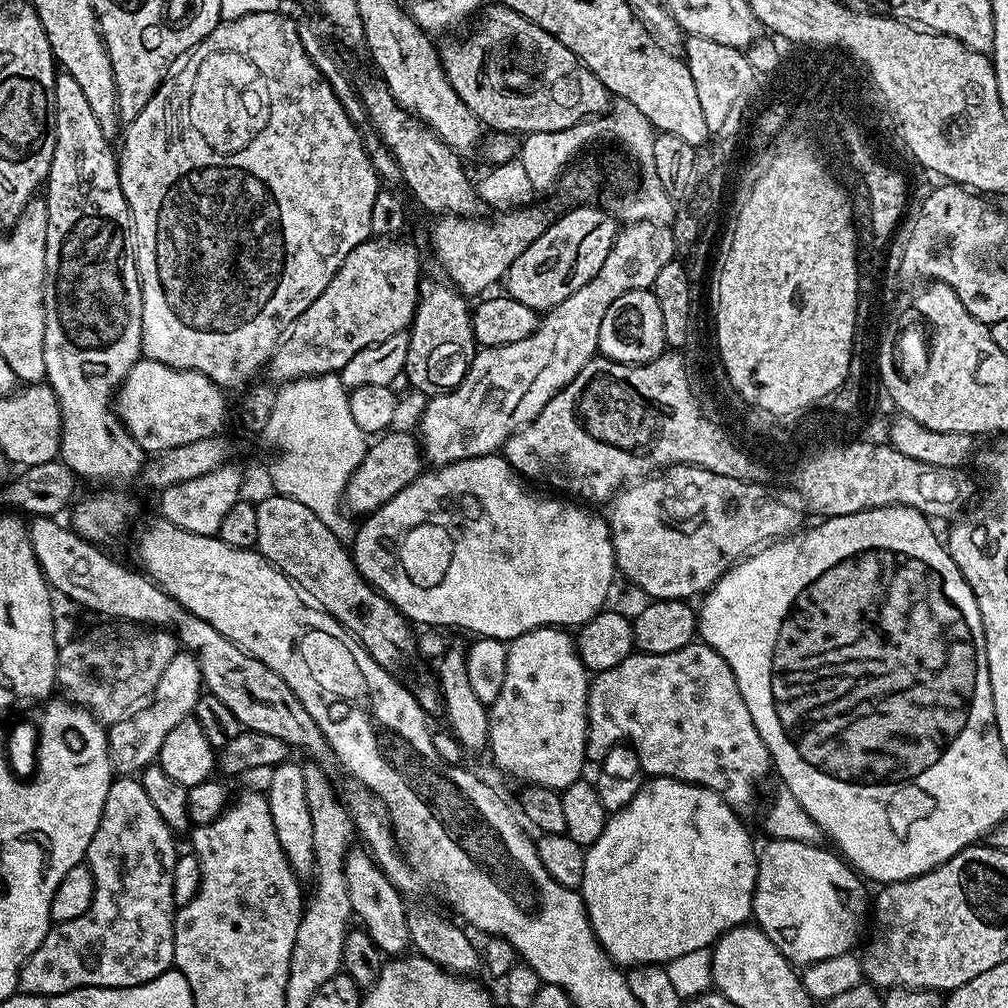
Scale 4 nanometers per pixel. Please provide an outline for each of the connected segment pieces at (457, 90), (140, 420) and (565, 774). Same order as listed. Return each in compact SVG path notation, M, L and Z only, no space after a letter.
M503 6L487 8L485 7L483 9L482 15L479 17L481 20L477 22L476 29L465 40L452 40L445 48L441 47L439 49L440 61L444 67L444 73L450 82L450 86L454 86L454 94L458 94L458 98L462 98L462 102L466 102L466 106L470 106L470 110L480 119L481 125L485 129L491 130L492 132L510 132L513 134L527 134L538 131L562 131L587 121L589 117L596 118L609 111L610 104L608 104L608 100L610 101L610 93L605 90L602 82L598 82L596 75L575 54L570 50L566 50L566 46L562 46L562 42L558 42L558 38L546 34L546 30L542 30L542 26L530 22L525 16L518 14L514 10Z
M147 358L136 361L135 366L126 374L124 381L114 397L114 411L124 423L124 429L142 446L146 454L165 452L174 446L186 446L186 442L198 442L207 436L215 436L221 431L224 419L228 416L228 400L225 389L218 387L210 378L194 370L171 368L162 362Z
M560 626L550 628L535 628L524 632L518 638L507 641L508 653L506 654L506 682L502 682L502 690L498 690L498 698L488 709L488 746L487 751L492 752L492 760L508 776L521 780L521 785L537 784L543 788L563 790L568 788L575 780L581 779L580 772L586 765L586 738L588 737L588 685L590 673L584 667L582 658L576 652L576 642L571 635L567 636L565 629Z

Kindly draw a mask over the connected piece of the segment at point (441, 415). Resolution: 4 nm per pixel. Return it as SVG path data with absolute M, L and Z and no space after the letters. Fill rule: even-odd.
M654 221L625 223L617 231L614 246L610 246L610 254L606 254L606 262L602 262L602 270L598 270L598 274L594 274L594 278L590 278L590 282L586 282L582 290L570 294L566 302L547 309L537 329L528 338L497 348L481 347L472 357L459 386L427 401L428 405L420 416L420 432L418 431L425 461L429 465L439 466L499 453L504 443L514 433L525 428L531 420L538 418L542 406L546 406L546 402L550 402L554 394L561 392L578 374L578 370L582 370L582 366L586 366L586 362L597 355L600 347L598 330L602 326L602 318L606 318L610 302L614 302L614 298L622 298L622 294L630 290L651 289L662 266L673 263L677 252L669 225L656 224Z

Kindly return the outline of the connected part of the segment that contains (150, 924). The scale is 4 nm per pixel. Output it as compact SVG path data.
M120 776L113 779L110 790L106 794L106 806L102 810L100 825L94 834L94 838L90 838L86 857L88 869L92 871L96 879L94 902L90 902L90 910L86 910L86 914L82 914L82 918L74 918L70 922L52 924L49 927L46 938L38 946L38 950L34 950L34 954L30 954L30 958L20 970L18 988L23 995L57 996L58 994L72 992L75 988L133 988L158 978L163 972L167 972L173 967L174 922L176 921L178 905L174 902L172 895L174 894L174 866L176 865L178 849L176 849L176 840L172 836L175 836L173 829L168 827L168 823L164 821L162 814L158 814L158 810L154 810L154 802L150 802L150 794L146 794L146 790L140 785L139 779L132 776Z

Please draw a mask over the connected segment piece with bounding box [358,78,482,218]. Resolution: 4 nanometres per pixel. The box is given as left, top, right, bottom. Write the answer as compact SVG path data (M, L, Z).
M379 78L368 80L358 88L360 101L368 112L368 124L371 131L380 137L381 142L390 150L390 154L400 167L402 184L412 191L412 196L428 212L449 216L476 218L481 215L482 203L476 193L474 180L468 177L464 169L461 153L455 152L446 142L442 142L436 133L423 124L417 116L406 109L390 94L384 81Z

